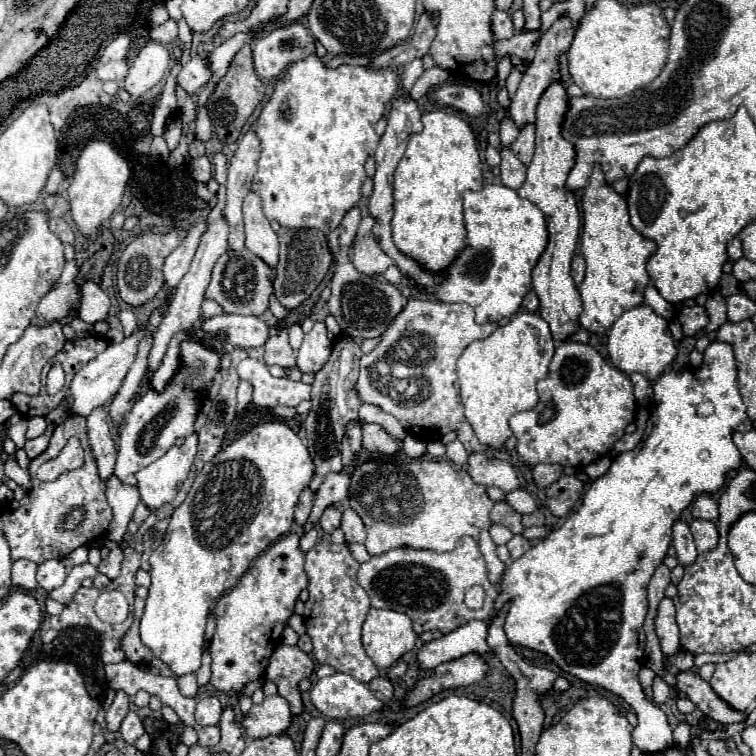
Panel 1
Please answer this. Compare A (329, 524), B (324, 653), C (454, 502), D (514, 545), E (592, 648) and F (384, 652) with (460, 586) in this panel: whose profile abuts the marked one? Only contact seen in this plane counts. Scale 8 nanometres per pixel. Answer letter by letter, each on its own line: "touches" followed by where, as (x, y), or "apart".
A: apart
B: touches (361, 585)
C: touches (416, 548)
D: apart
E: touches (475, 618)
F: touches (401, 613)

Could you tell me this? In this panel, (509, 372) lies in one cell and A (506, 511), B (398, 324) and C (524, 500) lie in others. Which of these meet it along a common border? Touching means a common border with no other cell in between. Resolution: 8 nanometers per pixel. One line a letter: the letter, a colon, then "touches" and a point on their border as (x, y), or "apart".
A: apart
B: touches (459, 390)
C: apart

